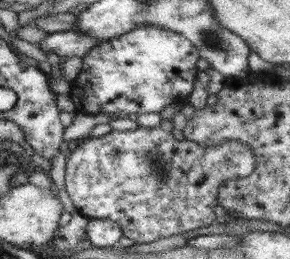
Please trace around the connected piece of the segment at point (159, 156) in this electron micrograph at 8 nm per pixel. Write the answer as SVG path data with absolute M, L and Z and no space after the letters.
M139 126L134 131L111 130L101 137L89 137L74 144L65 166L65 188L79 213L90 219L112 220L123 229L123 236L136 243L189 232L201 226L217 225L213 210L219 184L227 179L246 177L255 169L255 154L241 140L225 140L215 146L201 146L184 138L177 140L159 127Z

